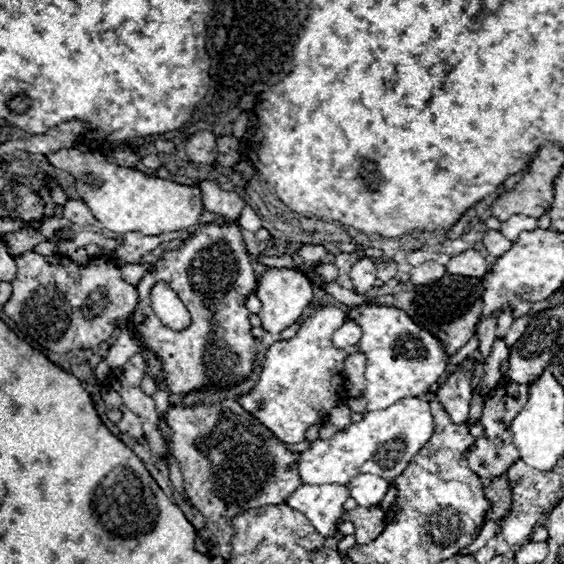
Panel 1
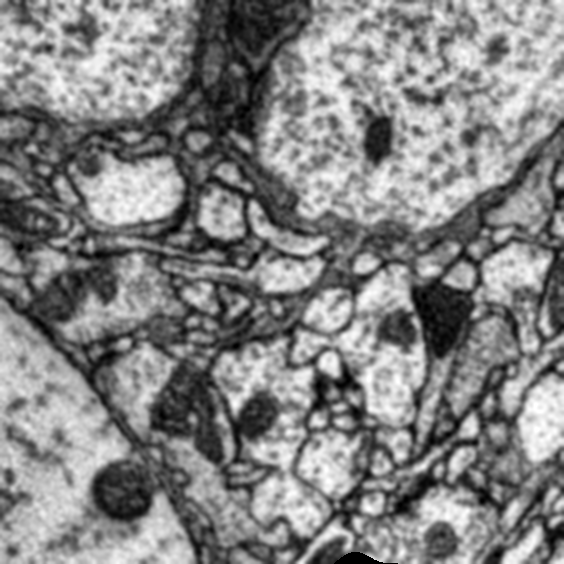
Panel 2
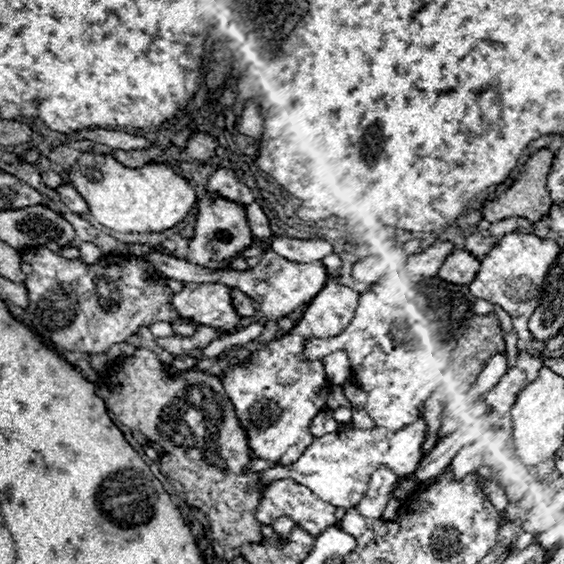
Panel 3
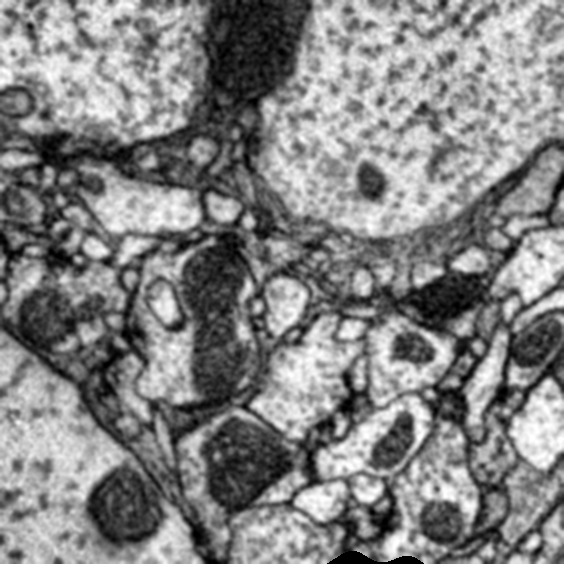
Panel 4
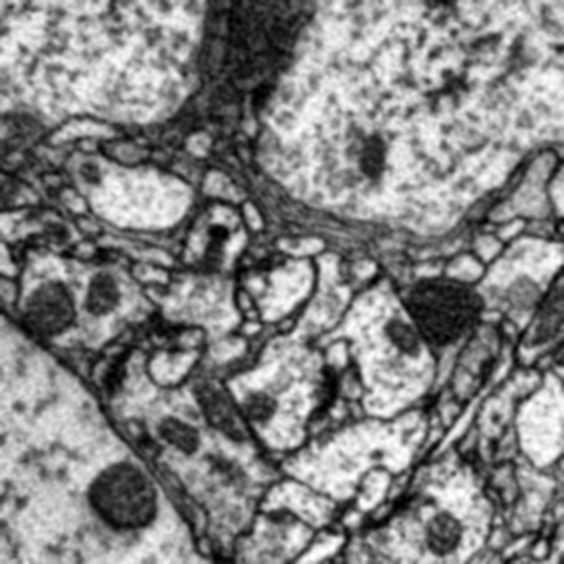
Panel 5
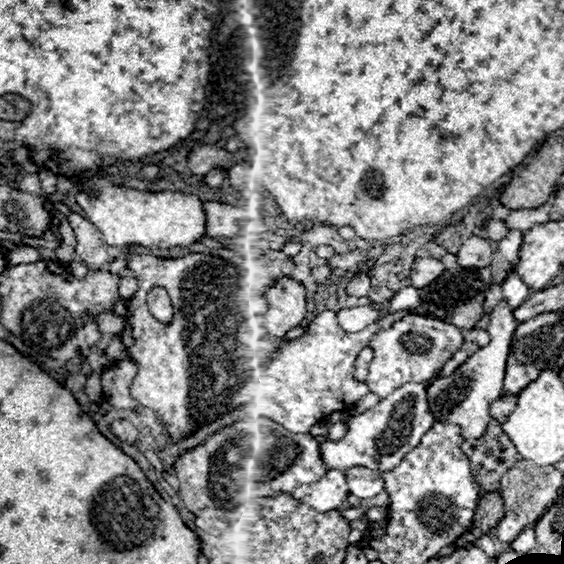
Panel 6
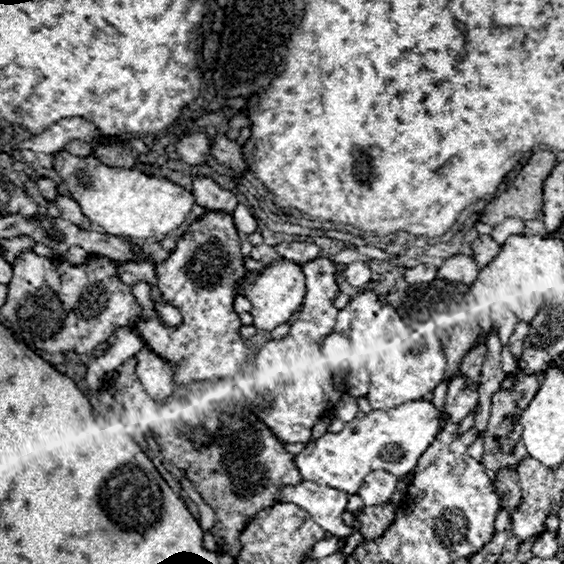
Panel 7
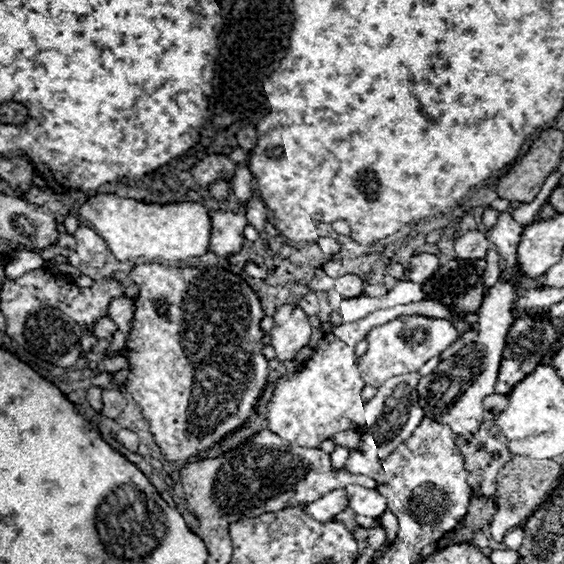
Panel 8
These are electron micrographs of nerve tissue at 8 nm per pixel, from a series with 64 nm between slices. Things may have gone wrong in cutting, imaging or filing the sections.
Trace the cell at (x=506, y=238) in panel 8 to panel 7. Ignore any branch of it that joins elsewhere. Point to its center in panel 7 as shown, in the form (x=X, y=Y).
(x=507, y=321)

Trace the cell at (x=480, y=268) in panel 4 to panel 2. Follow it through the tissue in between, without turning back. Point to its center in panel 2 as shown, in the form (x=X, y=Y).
(x=462, y=278)

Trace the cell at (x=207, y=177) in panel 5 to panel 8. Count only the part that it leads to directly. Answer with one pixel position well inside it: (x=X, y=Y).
(x=227, y=228)

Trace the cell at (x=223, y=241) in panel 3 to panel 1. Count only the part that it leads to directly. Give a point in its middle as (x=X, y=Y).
(x=212, y=274)

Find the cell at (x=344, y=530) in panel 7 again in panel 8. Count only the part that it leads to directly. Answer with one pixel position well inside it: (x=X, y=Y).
(x=326, y=511)

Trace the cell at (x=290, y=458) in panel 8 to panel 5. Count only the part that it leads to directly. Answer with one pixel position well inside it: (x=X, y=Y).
(x=208, y=446)

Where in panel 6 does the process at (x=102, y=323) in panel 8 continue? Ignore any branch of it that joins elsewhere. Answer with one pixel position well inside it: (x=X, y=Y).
(x=110, y=323)

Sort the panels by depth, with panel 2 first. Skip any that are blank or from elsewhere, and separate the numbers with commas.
2, 3, 5, 7, 1, 4, 6, 8

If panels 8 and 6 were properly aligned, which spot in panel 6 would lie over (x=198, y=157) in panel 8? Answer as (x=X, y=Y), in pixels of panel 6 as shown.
(x=193, y=150)

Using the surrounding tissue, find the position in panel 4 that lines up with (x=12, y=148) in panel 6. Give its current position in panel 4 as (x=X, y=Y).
(x=12, y=143)

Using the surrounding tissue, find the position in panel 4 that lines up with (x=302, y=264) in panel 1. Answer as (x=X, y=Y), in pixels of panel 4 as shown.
(x=302, y=264)

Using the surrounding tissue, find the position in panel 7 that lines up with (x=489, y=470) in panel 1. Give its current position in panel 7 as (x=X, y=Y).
(x=496, y=468)

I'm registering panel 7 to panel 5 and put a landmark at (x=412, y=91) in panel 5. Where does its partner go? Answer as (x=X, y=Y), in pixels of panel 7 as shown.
(x=405, y=93)

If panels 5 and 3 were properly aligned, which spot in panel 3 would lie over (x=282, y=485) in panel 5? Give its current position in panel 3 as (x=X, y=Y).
(x=285, y=489)

